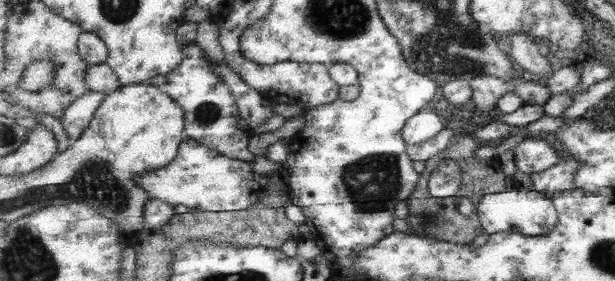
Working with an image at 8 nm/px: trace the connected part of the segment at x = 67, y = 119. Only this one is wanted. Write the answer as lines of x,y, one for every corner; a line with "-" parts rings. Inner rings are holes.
90,90
84,97
78,98
64,111
64,116
60,121
67,137
74,140
80,139
108,94

